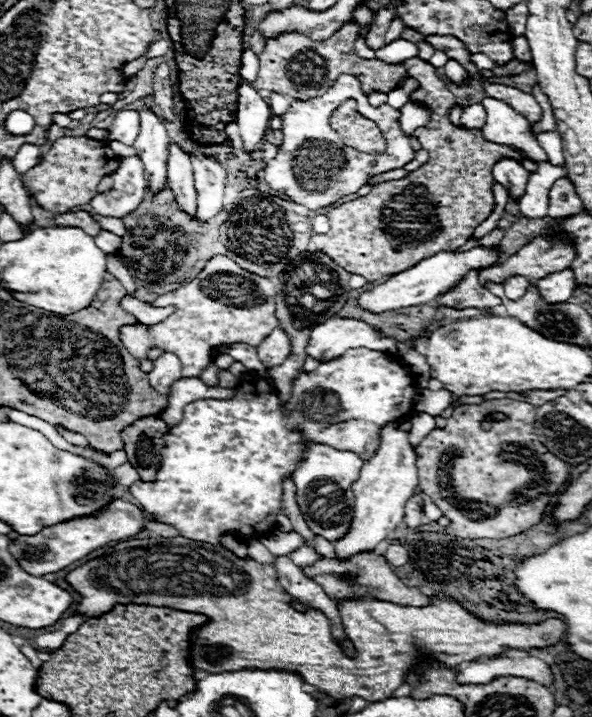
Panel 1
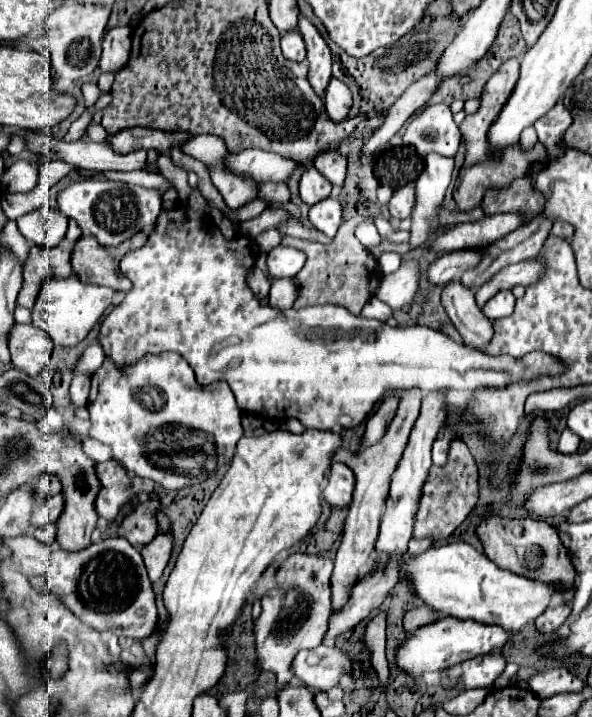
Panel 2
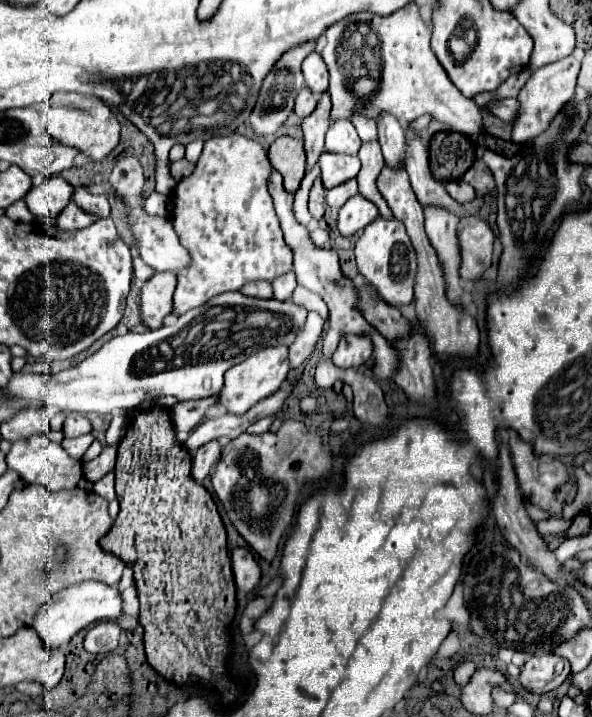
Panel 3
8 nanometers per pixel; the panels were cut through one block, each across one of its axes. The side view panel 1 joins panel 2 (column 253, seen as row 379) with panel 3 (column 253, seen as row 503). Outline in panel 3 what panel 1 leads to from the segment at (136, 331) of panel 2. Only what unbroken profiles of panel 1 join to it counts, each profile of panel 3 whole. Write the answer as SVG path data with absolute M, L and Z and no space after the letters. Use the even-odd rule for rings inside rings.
M234 132L204 142L194 172L176 184L172 194L172 224L190 254L188 268L178 272L172 314L180 316L216 294L240 290L254 280L274 280L292 270L292 250L282 238L268 194L270 174L266 150L254 138Z

